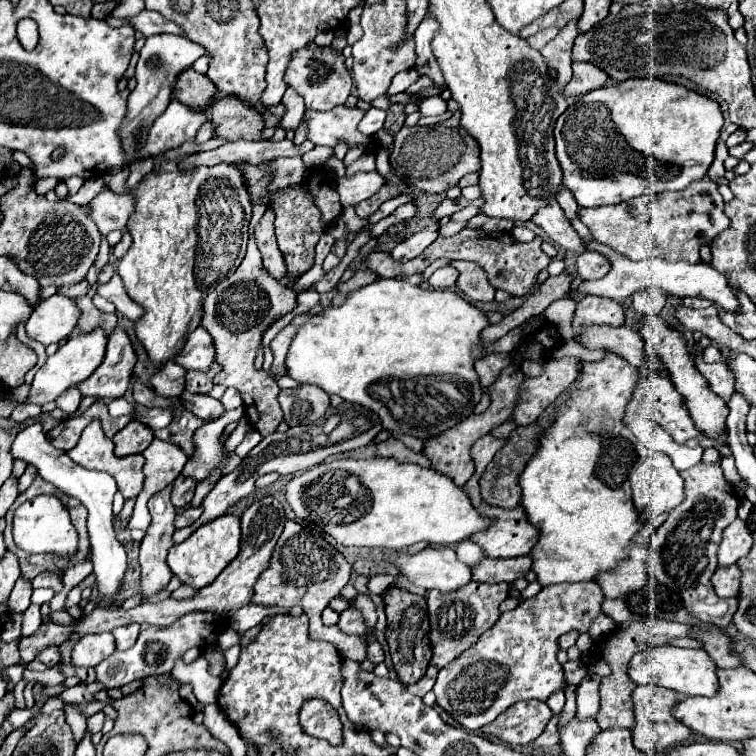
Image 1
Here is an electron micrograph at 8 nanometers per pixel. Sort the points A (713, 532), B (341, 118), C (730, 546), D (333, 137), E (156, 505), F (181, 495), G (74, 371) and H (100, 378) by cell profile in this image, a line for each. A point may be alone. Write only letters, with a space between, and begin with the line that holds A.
A
B D
C
E
F
G
H

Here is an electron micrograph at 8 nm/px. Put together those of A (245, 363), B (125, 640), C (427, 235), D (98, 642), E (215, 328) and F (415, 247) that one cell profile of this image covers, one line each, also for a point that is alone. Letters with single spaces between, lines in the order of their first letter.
A E
B
C F
D

